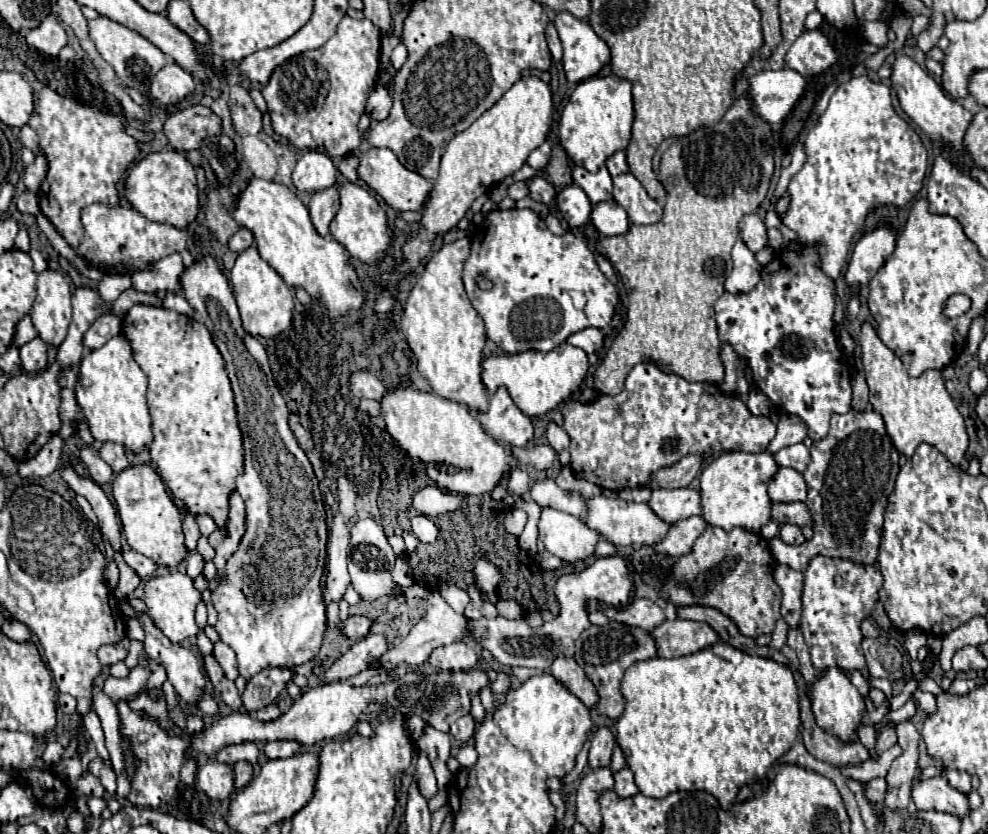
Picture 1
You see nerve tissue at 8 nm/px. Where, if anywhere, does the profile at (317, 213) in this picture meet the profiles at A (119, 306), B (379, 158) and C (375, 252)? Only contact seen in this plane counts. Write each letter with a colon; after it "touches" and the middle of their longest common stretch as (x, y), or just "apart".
A: apart
B: apart
C: touches (337, 208)

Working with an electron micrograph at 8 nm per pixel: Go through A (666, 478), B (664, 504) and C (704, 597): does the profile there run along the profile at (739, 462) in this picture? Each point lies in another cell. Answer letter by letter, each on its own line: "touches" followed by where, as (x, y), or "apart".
A: touches (701, 468)
B: touches (700, 500)
C: touches (733, 528)

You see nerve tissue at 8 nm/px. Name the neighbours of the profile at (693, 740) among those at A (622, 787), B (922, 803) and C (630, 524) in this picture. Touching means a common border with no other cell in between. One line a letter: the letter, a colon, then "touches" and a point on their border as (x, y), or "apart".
A: touches (633, 778)
B: apart
C: apart

